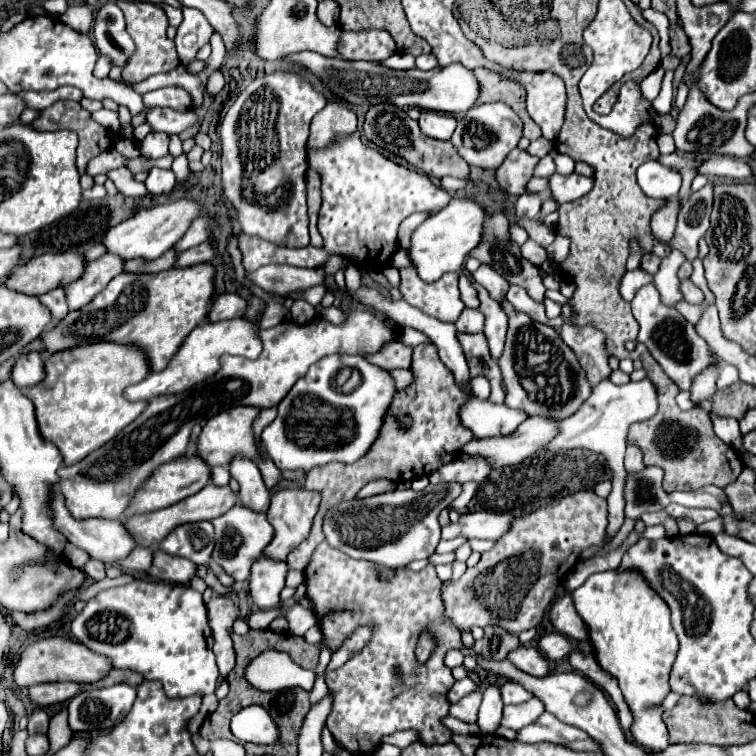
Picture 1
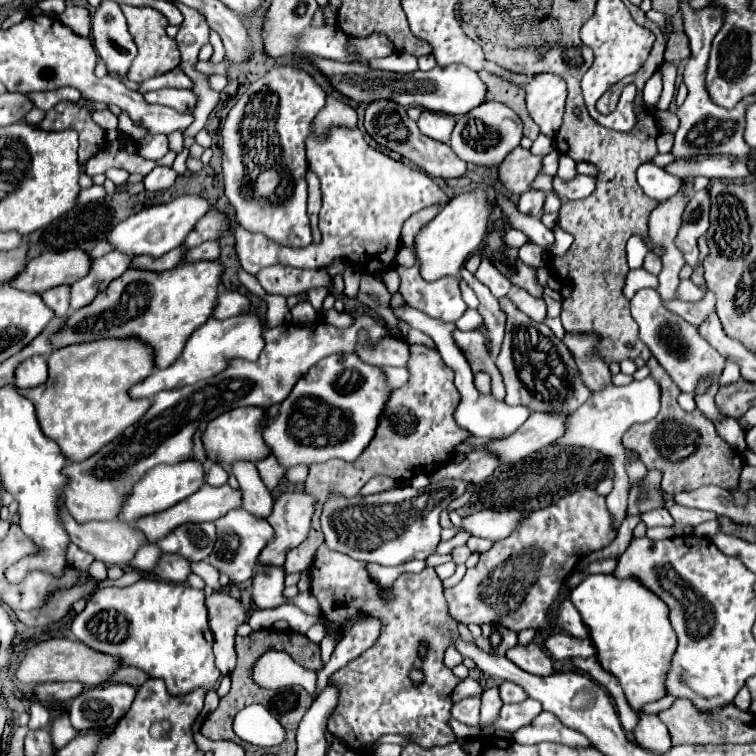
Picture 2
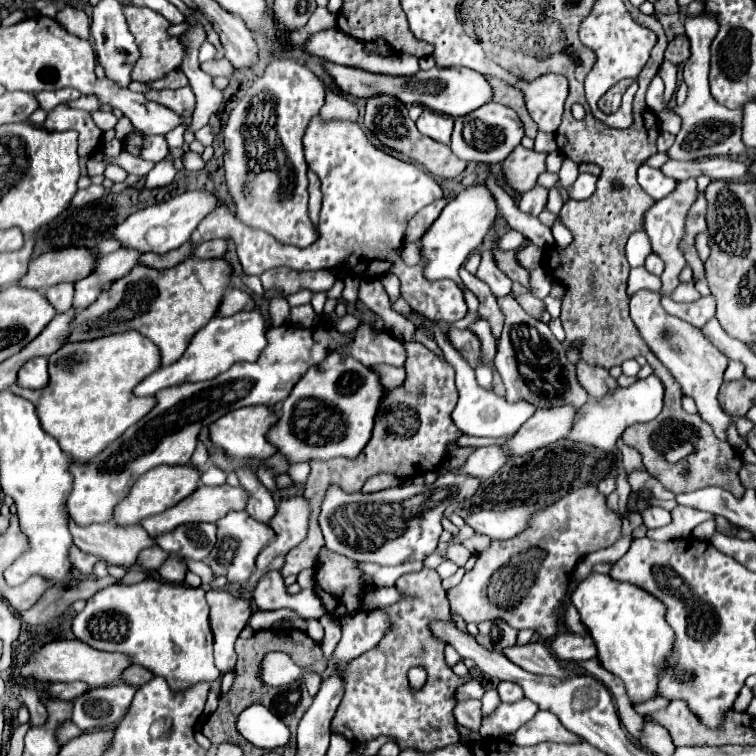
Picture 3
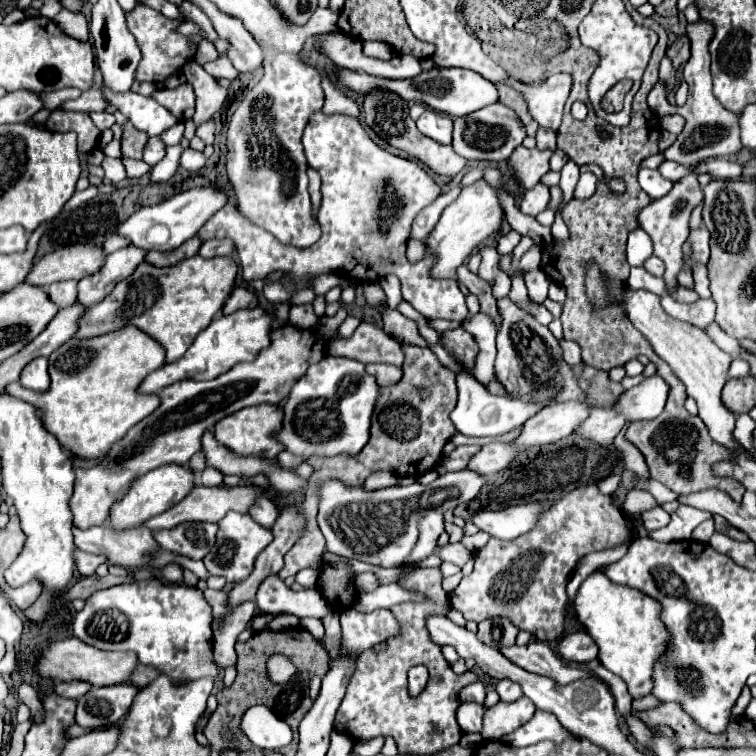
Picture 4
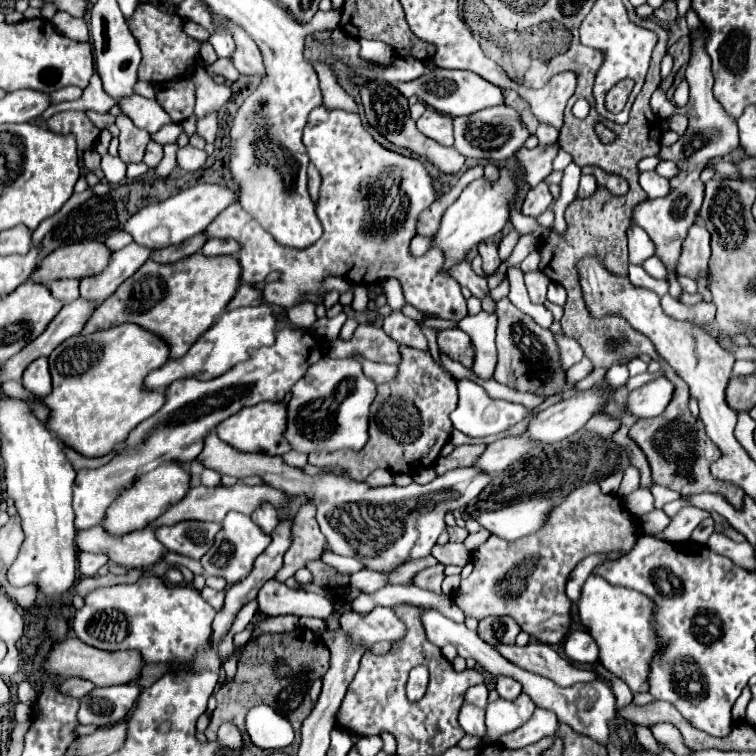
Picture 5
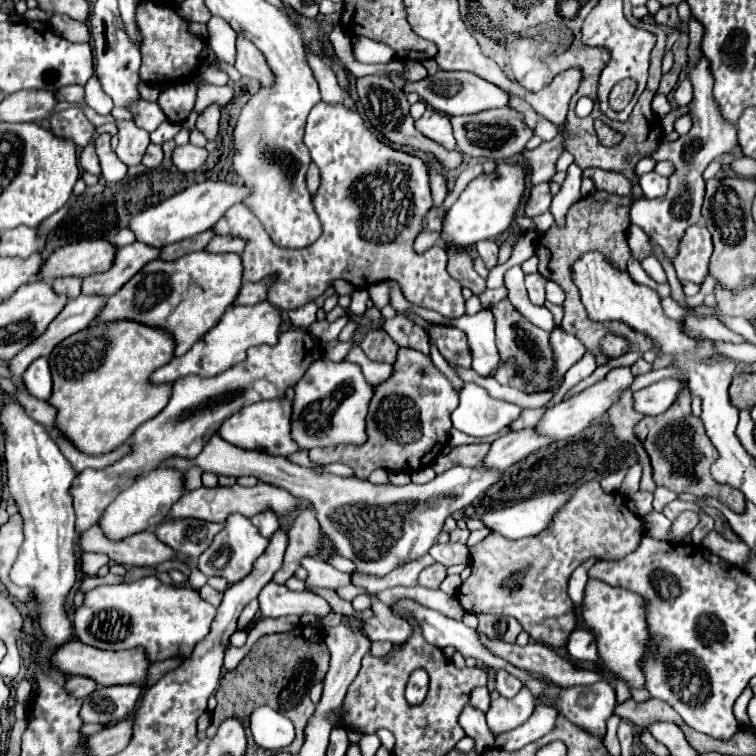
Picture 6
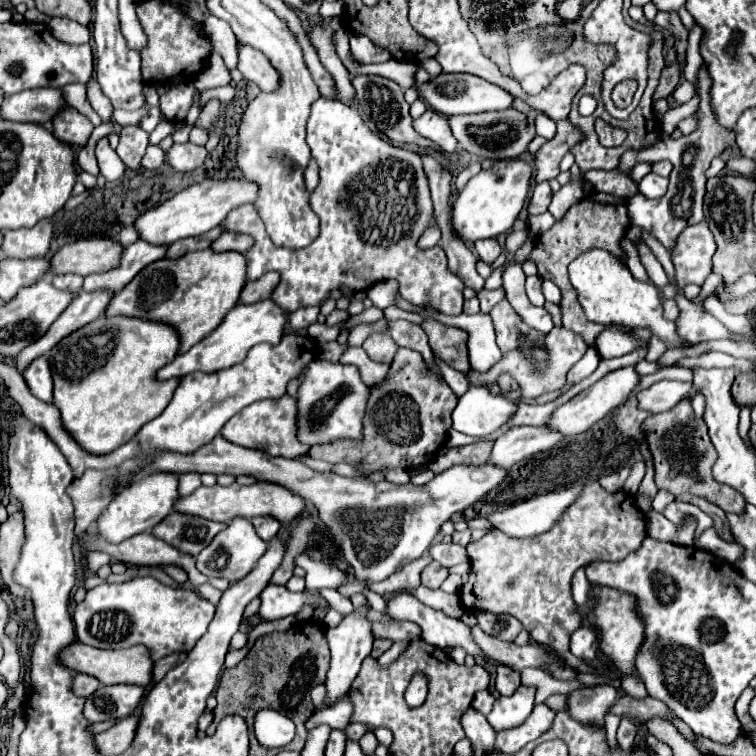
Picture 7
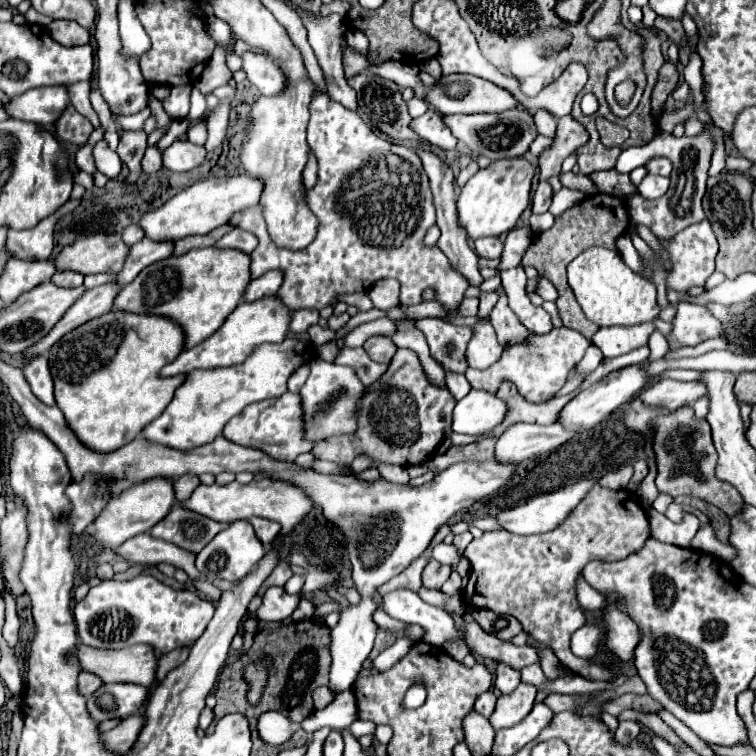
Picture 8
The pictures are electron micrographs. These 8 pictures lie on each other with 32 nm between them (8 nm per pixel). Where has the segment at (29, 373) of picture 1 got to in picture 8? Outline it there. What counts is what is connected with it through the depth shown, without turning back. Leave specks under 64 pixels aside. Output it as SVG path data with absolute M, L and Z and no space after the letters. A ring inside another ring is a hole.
M36 356L32 358L30 364L24 366L24 376L34 392L34 396L48 404L48 406L56 406L56 398L54 398L54 384L52 384L52 376L50 376L50 368L48 368L48 360L44 356Z

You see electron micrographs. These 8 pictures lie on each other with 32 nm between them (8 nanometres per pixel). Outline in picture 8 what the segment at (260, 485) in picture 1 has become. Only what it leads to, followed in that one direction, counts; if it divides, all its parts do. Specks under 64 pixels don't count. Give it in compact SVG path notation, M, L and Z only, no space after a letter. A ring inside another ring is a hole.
M252 518L250 524L254 526L256 538L258 538L264 546L270 546L270 544L276 540L278 532L280 532L280 524L270 522L270 520L266 520L266 518Z

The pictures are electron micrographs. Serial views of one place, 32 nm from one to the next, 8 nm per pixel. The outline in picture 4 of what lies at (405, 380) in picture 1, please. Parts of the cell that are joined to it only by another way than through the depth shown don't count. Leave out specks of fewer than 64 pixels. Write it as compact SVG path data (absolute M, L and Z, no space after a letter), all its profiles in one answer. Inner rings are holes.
M366 364L366 372L374 376L380 386L396 384L400 380L400 368L390 364Z

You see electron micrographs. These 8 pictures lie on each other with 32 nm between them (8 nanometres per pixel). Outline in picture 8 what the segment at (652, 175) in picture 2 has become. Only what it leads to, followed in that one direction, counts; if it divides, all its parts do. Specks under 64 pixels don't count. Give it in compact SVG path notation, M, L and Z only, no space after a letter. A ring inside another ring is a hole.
M644 176L642 184L638 186L638 194L644 196L646 200L656 200L666 194L670 180L666 176Z

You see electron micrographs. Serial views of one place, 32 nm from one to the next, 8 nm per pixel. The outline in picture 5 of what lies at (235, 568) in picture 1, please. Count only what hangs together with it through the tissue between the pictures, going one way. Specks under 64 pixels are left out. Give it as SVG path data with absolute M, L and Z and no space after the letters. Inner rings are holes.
M228 512L228 516L222 522L222 530L216 534L216 540L214 540L210 552L206 552L200 558L204 574L222 576L222 578L226 578L228 584L236 584L250 574L254 560L266 550L268 544L270 544L270 536L262 534L262 530L248 516L244 516L240 512Z

